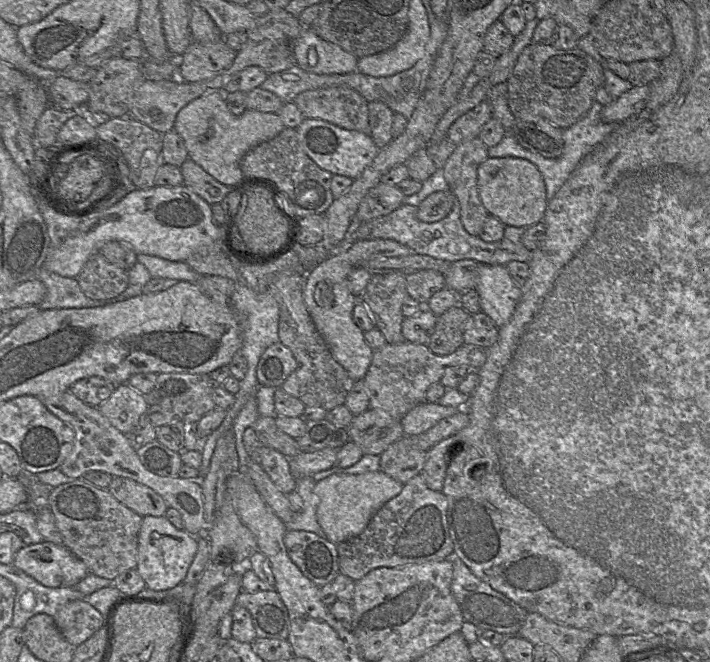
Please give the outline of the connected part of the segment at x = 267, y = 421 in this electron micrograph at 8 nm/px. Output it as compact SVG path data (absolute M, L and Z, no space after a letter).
M259 417L252 426L263 446L276 449L288 458L294 458L302 453L297 440L277 427L276 418Z

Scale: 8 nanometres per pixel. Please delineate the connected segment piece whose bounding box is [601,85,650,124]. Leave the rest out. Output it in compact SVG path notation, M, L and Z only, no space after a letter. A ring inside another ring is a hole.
M649 85L633 86L609 105L602 108L601 119L605 123L623 123L633 115L640 113L646 106Z

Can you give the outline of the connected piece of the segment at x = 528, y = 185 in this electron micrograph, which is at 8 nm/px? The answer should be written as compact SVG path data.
M517 157L488 158L478 167L477 182L484 207L505 226L528 228L543 220L548 206L545 182L530 161Z

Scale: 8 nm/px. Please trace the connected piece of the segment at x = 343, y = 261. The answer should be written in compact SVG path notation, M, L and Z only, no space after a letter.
M391 239L360 240L347 251L333 255L316 265L306 274L304 299L318 330L326 340L334 358L355 381L363 380L370 367L373 350L365 340L364 332L355 324L353 309L360 297L354 296L348 288L350 272L362 263L381 257L417 254L408 246Z

